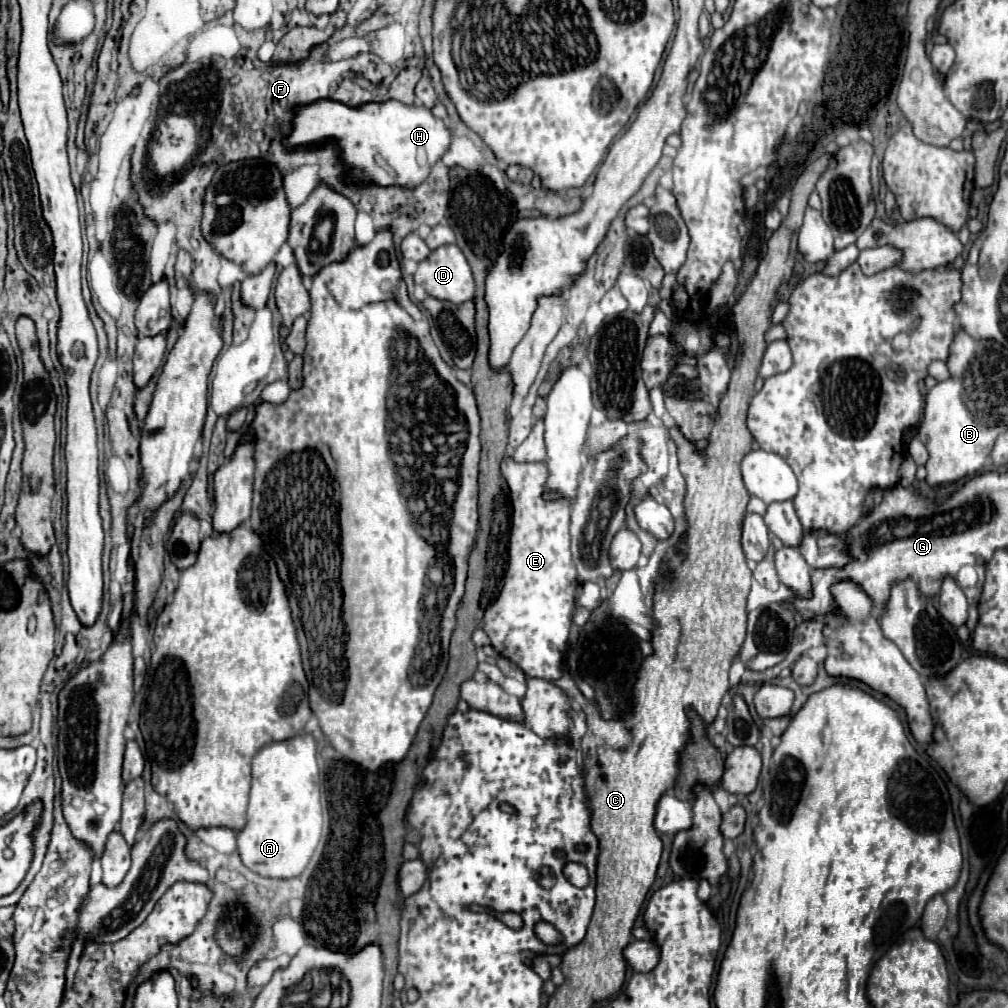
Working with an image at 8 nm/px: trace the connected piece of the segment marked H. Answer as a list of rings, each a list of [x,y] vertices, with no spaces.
[[[317,101],[295,109],[293,131],[285,145],[319,143],[335,139],[347,167],[347,181],[417,187],[429,175],[429,169],[443,157],[451,145],[451,129],[443,119],[433,117],[427,107],[403,105],[399,101],[367,103],[359,109],[345,107],[337,101]]]

